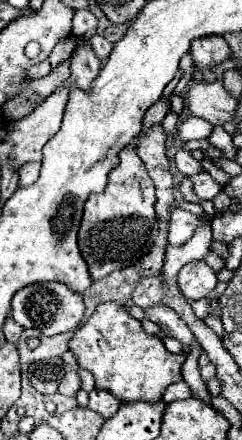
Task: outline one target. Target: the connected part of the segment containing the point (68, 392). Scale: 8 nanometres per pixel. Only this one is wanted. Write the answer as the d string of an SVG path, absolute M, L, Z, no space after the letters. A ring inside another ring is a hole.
M68 371L58 385L58 393L66 395L66 397L74 397L78 389L80 389L80 377L74 371Z

